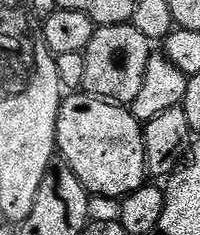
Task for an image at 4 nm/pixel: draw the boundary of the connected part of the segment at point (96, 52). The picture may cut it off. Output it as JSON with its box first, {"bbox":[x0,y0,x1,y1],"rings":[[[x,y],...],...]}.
{"bbox":[83,26,154,104],"rings":[[[97,26],[90,44],[85,48],[85,80],[83,93],[104,98],[107,102],[130,104],[138,96],[146,80],[146,63],[154,52],[154,44],[138,28],[123,26]]]}

